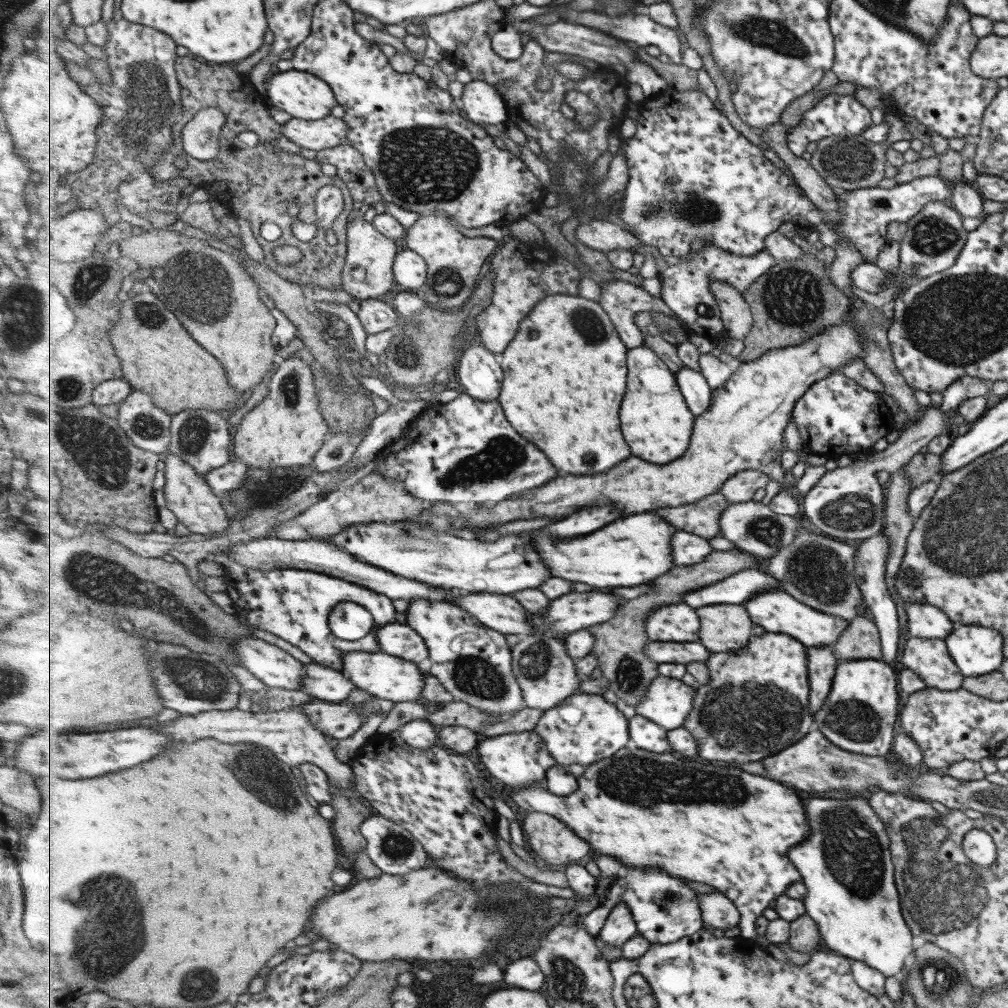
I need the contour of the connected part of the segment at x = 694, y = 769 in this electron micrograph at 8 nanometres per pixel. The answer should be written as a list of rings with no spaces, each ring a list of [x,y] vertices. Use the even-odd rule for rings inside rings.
[[[632,743],[611,758],[590,764],[578,780],[581,788],[569,796],[551,792],[545,778],[529,787],[517,788],[511,793],[511,798],[526,812],[563,816],[563,820],[567,820],[567,824],[571,824],[571,828],[575,828],[575,832],[579,832],[579,836],[595,848],[595,854],[619,858],[624,868],[661,868],[671,872],[671,876],[723,890],[740,910],[742,919],[738,926],[745,939],[755,940],[757,920],[771,906],[769,902],[786,894],[786,889],[801,878],[799,870],[787,858],[787,852],[807,840],[807,816],[801,804],[801,794],[797,794],[793,786],[785,786],[785,782],[749,774],[733,765],[713,766],[681,760],[675,758],[672,752],[659,754]]]

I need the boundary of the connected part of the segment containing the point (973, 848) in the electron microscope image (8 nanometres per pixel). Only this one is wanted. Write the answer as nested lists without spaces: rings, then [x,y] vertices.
[[[968,830],[964,834],[961,848],[963,856],[976,867],[986,867],[995,861],[996,846],[992,838],[981,830]]]

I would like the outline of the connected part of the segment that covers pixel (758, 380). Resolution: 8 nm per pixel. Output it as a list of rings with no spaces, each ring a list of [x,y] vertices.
[[[852,318],[846,323],[839,324],[838,327],[827,327],[821,334],[811,337],[800,345],[773,349],[757,360],[735,364],[735,374],[729,378],[729,382],[725,386],[712,389],[709,408],[701,416],[696,417],[693,442],[690,444],[691,452],[687,452],[687,456],[682,456],[683,460],[675,460],[667,466],[649,464],[641,458],[631,458],[631,460],[625,460],[623,464],[619,464],[619,468],[613,468],[611,472],[601,472],[595,476],[567,476],[567,480],[561,478],[560,475],[542,487],[525,491],[511,499],[504,500],[502,503],[495,503],[494,506],[483,505],[480,508],[477,506],[466,508],[469,517],[460,515],[457,518],[451,518],[442,513],[435,513],[426,507],[415,518],[401,521],[431,525],[439,532],[463,534],[465,529],[480,531],[489,527],[498,527],[514,520],[569,516],[575,510],[579,510],[581,506],[621,506],[625,510],[625,514],[634,515],[697,502],[706,496],[720,492],[722,484],[726,480],[746,470],[760,470],[768,474],[771,480],[781,482],[783,484],[781,489],[793,489],[790,475],[781,466],[781,454],[786,450],[785,428],[793,419],[795,405],[799,399],[806,395],[811,384],[818,383],[819,380],[831,375],[852,358],[861,358],[862,352],[863,340],[859,334],[859,326]]]

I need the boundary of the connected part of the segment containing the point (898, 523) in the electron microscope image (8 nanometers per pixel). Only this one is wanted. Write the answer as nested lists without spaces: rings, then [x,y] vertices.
[[[906,464],[904,466],[900,466],[897,470],[890,472],[890,479],[888,480],[888,488],[886,489],[887,492],[885,492],[885,508],[884,508],[884,525],[882,528],[882,533],[886,538],[888,538],[888,551],[887,556],[884,560],[884,574],[885,574],[885,585],[887,585],[887,593],[889,593],[889,596],[891,596],[891,599],[893,599],[893,603],[895,603],[895,609],[896,614],[898,618],[898,622],[900,626],[902,627],[901,638],[903,640],[908,640],[908,628],[906,627],[906,618],[905,618],[905,605],[903,602],[901,602],[901,599],[899,599],[899,596],[897,596],[897,592],[895,592],[895,588],[893,588],[893,577],[897,575],[897,571],[899,570],[899,565],[901,562],[901,559],[904,555],[905,545],[906,545],[906,538],[909,534],[909,531],[912,527],[912,518],[908,515],[908,508],[907,508],[907,497],[908,494],[911,492],[912,486],[910,486],[910,482],[904,476],[904,468],[906,467]]]

